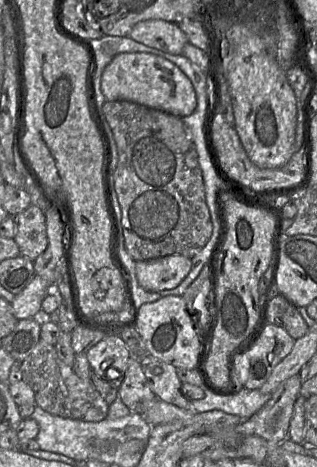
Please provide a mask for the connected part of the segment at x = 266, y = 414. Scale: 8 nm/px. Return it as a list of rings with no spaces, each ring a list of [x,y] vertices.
[[[299,374],[282,382],[257,413],[234,427],[235,432],[241,436],[257,435],[269,443],[286,440],[301,385]]]

